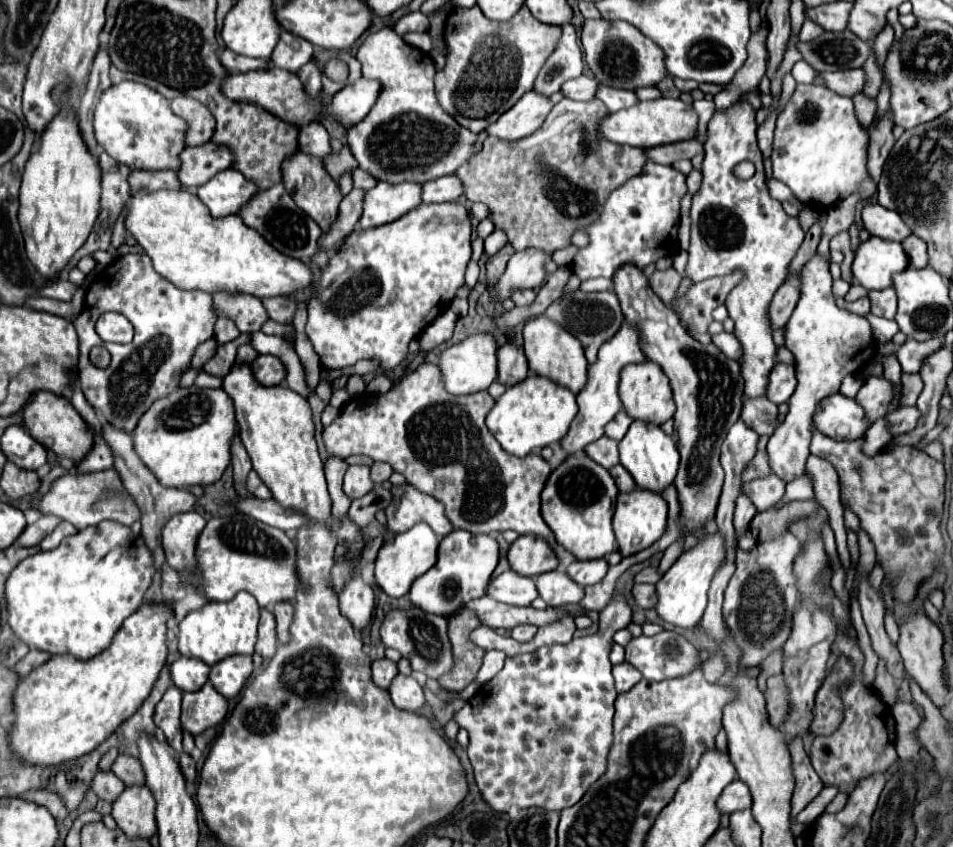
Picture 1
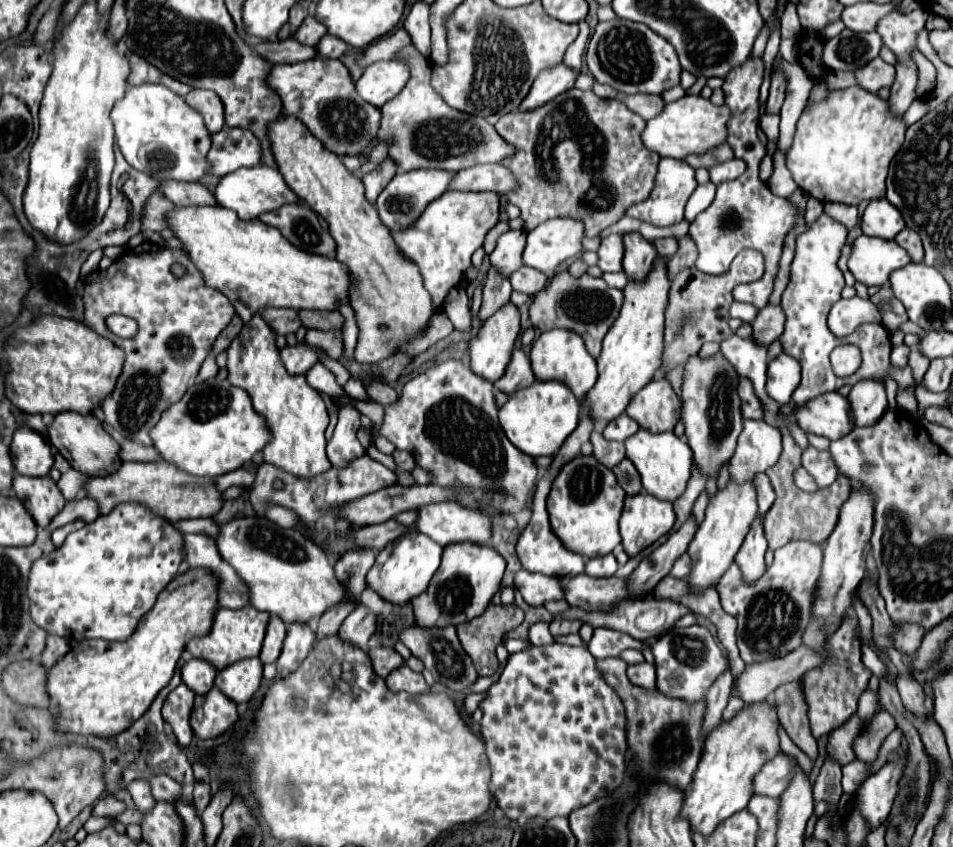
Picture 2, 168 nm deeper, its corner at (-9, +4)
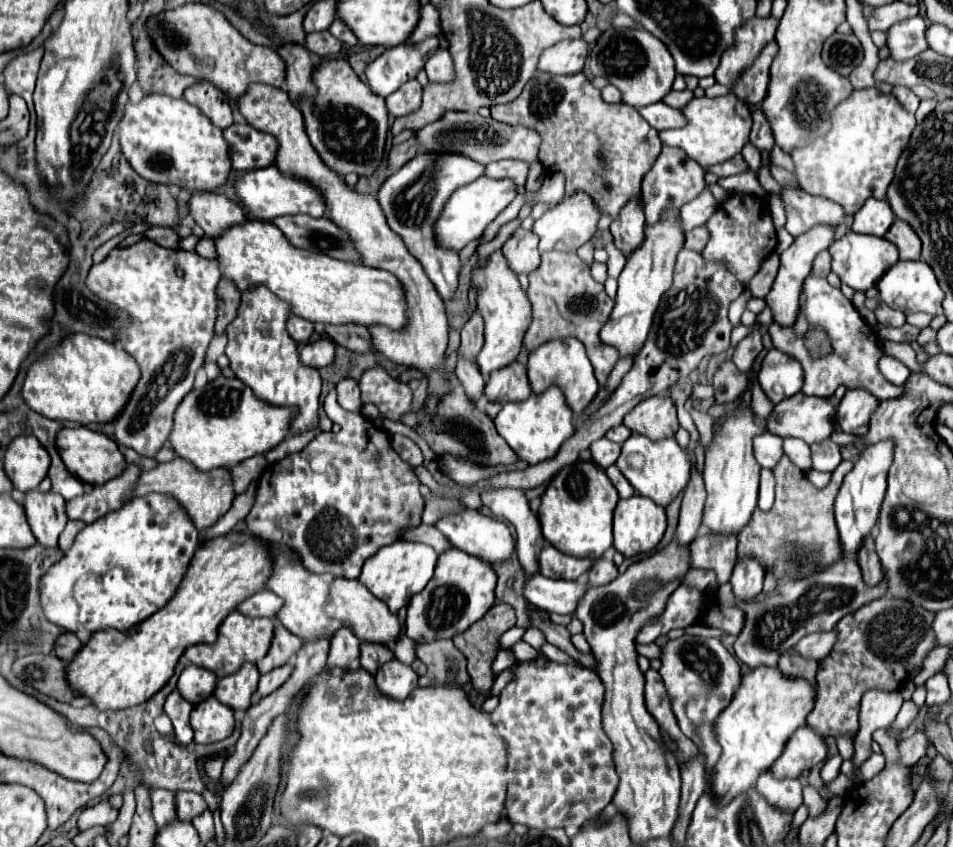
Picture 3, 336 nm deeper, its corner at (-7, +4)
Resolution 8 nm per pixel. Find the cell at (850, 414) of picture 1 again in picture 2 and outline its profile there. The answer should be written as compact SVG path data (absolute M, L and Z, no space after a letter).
M824 393L794 409L798 427L804 433L840 439L854 427L850 403L840 393Z

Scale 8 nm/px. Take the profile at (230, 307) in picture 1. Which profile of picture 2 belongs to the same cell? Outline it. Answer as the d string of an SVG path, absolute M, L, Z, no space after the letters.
M266 307L266 309L262 309L262 317L268 321L268 325L278 335L296 333L296 329L302 327L302 321L298 317L298 311L294 311L294 309L274 309L274 307Z

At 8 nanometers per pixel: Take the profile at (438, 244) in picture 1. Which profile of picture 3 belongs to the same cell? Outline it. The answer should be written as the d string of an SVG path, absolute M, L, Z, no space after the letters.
M478 177L470 185L456 189L450 195L450 199L446 201L440 217L434 223L436 245L440 249L448 249L448 251L458 253L470 241L478 239L484 233L484 229L512 203L514 197L516 197L516 187L512 185L512 181L492 181L488 177Z

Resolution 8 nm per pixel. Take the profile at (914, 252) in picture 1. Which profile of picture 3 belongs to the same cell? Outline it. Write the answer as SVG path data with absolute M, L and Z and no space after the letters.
M896 219L892 223L892 227L888 229L888 233L884 235L884 239L888 239L890 243L894 243L900 251L900 259L920 259L920 249L922 243L918 239L918 235L912 231L910 225L906 225L904 221Z

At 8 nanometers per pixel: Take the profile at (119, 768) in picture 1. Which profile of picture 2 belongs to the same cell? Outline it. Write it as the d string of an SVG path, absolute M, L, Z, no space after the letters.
M158 775L150 777L148 783L152 785L152 795L158 801L170 801L174 803L174 797L182 797L182 785L170 779L168 775Z

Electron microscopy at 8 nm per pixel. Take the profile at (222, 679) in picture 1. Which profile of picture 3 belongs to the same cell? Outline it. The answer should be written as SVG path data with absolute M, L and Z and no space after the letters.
M244 663L236 673L218 679L214 695L218 701L232 709L248 709L252 703L252 693L258 685L258 669L254 663Z

